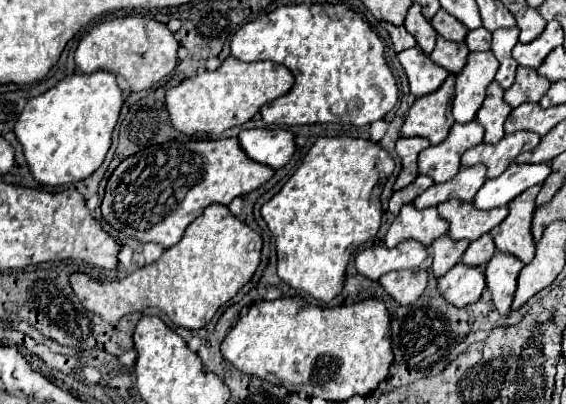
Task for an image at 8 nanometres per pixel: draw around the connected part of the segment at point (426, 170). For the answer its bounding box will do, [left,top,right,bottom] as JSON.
[419,119,483,183]

